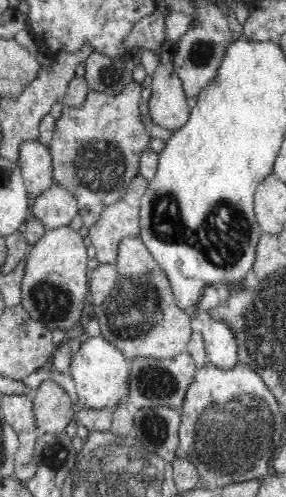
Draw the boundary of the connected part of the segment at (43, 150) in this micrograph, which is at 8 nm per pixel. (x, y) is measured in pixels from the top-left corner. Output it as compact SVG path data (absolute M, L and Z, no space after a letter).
M39 139L22 140L19 146L17 163L29 196L35 198L54 182L51 155L47 146Z

